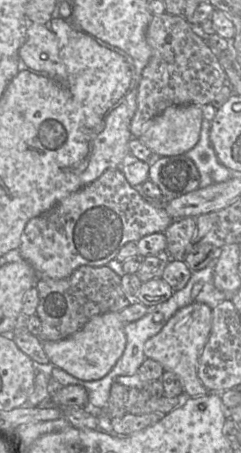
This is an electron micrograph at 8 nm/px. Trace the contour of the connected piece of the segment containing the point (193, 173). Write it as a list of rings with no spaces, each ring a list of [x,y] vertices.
[[[185,154],[153,157],[148,161],[149,180],[161,190],[162,197],[170,200],[199,188],[200,175]]]

